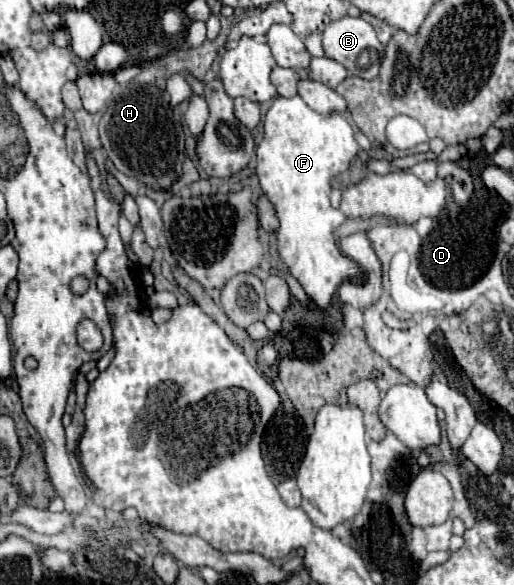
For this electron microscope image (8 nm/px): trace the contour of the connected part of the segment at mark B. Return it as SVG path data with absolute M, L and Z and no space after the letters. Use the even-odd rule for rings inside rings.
M343 16L341 20L333 20L325 32L323 32L323 48L325 56L331 60L337 60L339 64L345 64L349 76L359 76L363 80L373 80L379 74L379 66L385 54L385 46L379 42L375 28L365 22L363 18L351 18Z

